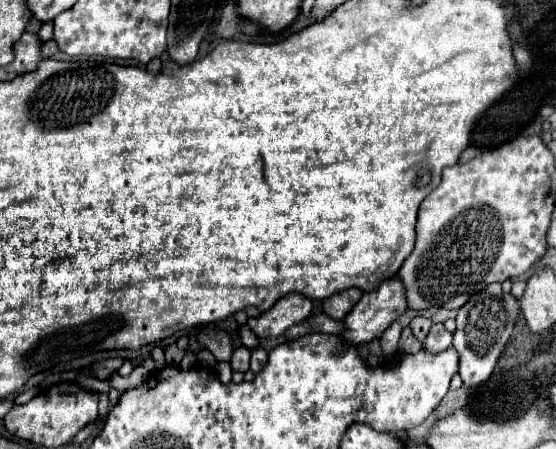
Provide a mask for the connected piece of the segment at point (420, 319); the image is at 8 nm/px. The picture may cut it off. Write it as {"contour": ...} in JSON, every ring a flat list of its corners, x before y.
{"contour":[[417,316,417,318,413,318,413,322,411,322,411,330,413,330,413,334,415,334,415,338,423,344,423,340,425,340,425,336,427,336,427,332,429,332,429,328,433,326,433,322,431,322,431,318,425,318,425,316]]}

